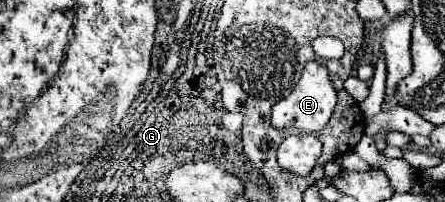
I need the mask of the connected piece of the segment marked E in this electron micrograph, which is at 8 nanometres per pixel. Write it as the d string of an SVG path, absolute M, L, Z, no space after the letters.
M309 61L305 65L305 69L301 73L301 79L297 81L295 89L273 107L271 127L275 127L275 129L308 128L309 133L318 132L327 125L331 113L335 109L335 103L337 103L337 91L331 85L329 69L325 65L321 65L319 61Z

